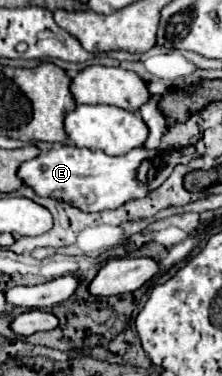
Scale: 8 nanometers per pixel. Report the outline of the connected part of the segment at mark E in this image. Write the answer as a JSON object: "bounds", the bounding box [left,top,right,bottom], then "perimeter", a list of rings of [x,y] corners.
{"bounds":[19,145,193,213],"perimeter":[[[75,145],[53,147],[47,153],[19,165],[19,179],[31,187],[41,197],[53,197],[65,201],[85,213],[105,211],[121,207],[123,203],[143,199],[147,193],[155,191],[173,171],[177,163],[187,163],[193,157],[193,147],[173,149],[173,151],[147,151],[145,147],[131,149],[125,155],[111,157],[103,151],[81,149]]]}

